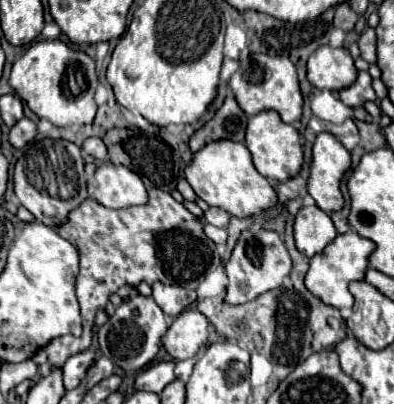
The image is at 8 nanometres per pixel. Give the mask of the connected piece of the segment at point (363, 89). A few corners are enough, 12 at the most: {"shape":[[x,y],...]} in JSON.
{"shape":[[359,72],[355,84],[339,92],[341,102],[359,108],[377,100],[369,72]]}

